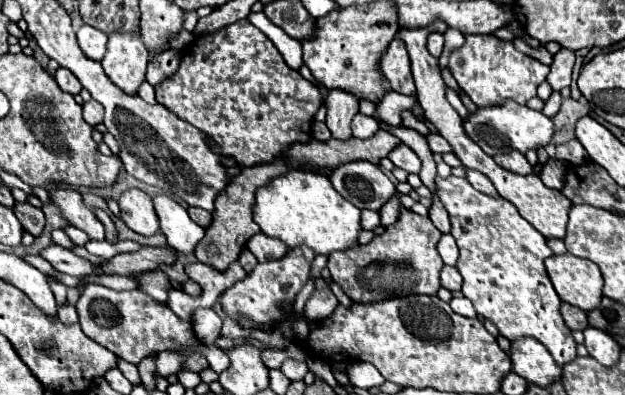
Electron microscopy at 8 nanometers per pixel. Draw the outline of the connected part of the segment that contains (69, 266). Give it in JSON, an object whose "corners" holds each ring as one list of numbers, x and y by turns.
{"corners":[[50,245,40,253,56,271,68,273,74,277,84,277,88,271,94,271,94,265,82,257,76,257,70,249,64,249,60,245]]}

